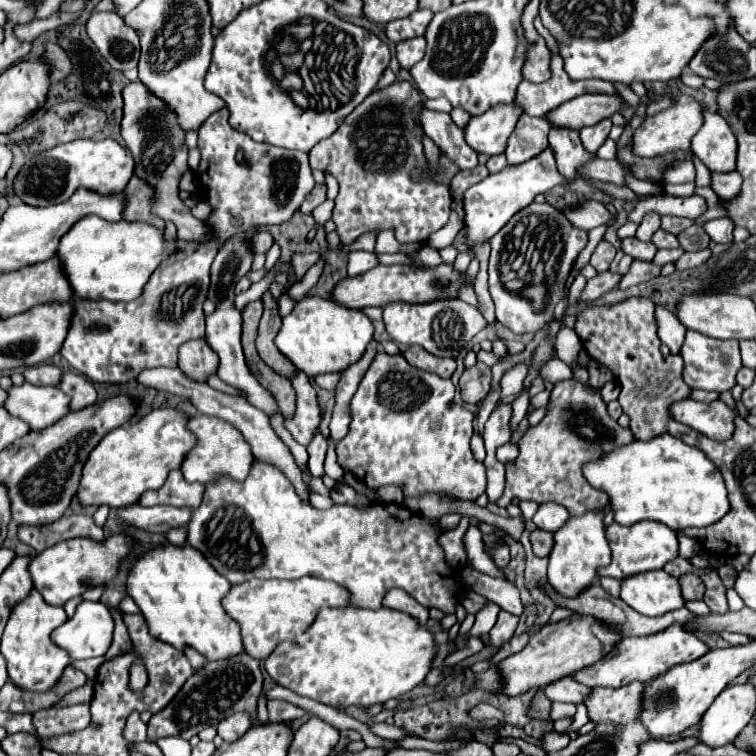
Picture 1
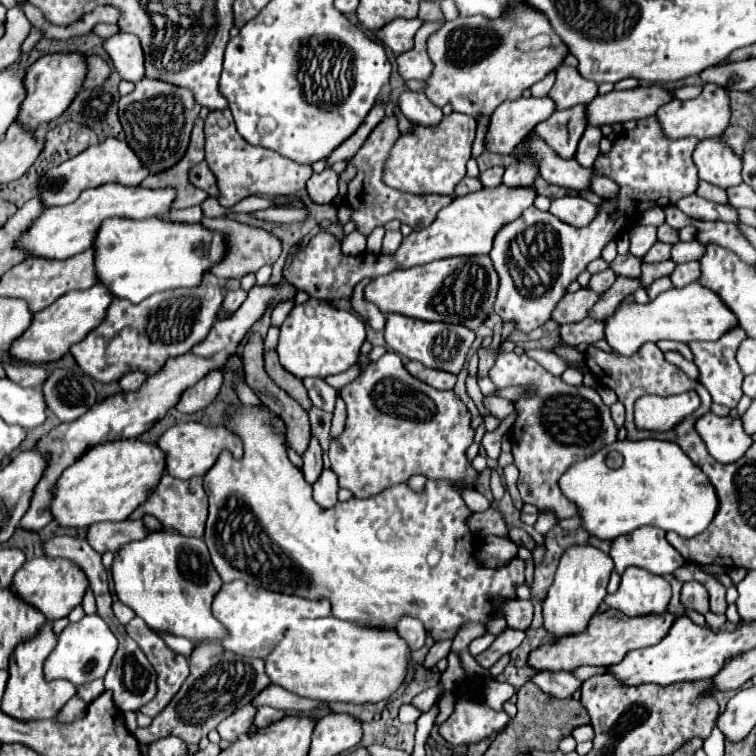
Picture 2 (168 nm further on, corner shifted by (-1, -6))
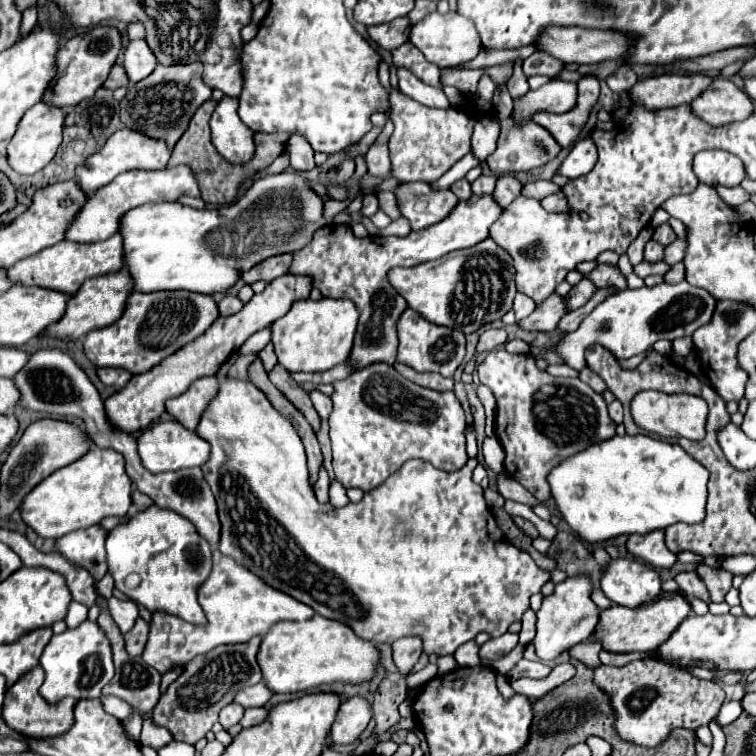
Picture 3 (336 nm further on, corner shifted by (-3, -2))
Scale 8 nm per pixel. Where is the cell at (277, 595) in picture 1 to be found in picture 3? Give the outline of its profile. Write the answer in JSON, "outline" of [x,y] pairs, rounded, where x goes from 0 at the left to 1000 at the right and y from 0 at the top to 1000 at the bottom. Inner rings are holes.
{"outline":[[[282,728],[282,754],[276,765],[263,775],[261,788],[274,815],[271,828],[247,825],[239,823],[239,817],[216,810],[200,812],[197,847],[187,870],[210,892],[218,892],[231,881],[245,881],[258,868],[271,865],[290,852],[327,849],[340,839],[351,841],[356,831],[369,820],[409,820],[417,812],[401,796],[393,796],[390,791],[353,775],[345,765],[337,765],[337,759],[327,757],[327,751],[316,749],[308,738],[290,733],[290,728]]]}

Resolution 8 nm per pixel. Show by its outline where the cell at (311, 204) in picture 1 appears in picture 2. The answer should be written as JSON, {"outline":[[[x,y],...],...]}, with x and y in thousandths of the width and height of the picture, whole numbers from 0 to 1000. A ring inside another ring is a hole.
{"outline":[[[427,225],[425,230],[414,230],[406,241],[406,257],[417,270],[438,270],[446,259],[446,238],[448,230],[440,225]]]}

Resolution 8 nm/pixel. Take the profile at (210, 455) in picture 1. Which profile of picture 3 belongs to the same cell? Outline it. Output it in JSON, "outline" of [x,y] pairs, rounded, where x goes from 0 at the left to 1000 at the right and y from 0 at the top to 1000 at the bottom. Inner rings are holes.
{"outline":[[[205,558],[194,569],[187,571],[181,579],[181,595],[187,603],[187,614],[202,624],[221,624],[221,622],[237,622],[237,619],[255,619],[255,616],[269,616],[276,606],[279,590],[261,577],[261,571],[250,571],[242,566],[237,558]]]}

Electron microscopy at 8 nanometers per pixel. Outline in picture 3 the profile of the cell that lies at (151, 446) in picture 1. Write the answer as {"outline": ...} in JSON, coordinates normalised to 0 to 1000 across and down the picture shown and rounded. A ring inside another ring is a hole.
{"outline":[[[123,593],[118,601],[104,606],[102,611],[70,624],[57,638],[52,638],[28,664],[28,685],[30,690],[44,698],[57,712],[81,712],[83,706],[91,706],[104,698],[115,698],[123,693],[131,693],[142,683],[165,683],[173,669],[173,635],[165,624],[165,608],[152,595],[136,595]]]}

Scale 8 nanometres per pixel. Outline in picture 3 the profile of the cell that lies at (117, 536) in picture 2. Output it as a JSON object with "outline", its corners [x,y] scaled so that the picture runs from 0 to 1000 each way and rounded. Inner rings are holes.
{"outline":[[[126,693],[120,698],[99,701],[73,714],[73,730],[97,749],[112,751],[126,765],[126,770],[131,770],[142,759],[139,712],[142,704]]]}

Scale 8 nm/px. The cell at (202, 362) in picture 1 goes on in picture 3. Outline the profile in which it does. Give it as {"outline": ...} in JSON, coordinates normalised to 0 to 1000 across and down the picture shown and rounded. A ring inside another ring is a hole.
{"outline":[[[284,497],[263,500],[247,513],[247,519],[221,529],[218,540],[231,556],[237,556],[237,561],[247,563],[247,569],[258,569],[276,529],[287,519],[287,511],[290,511],[290,503]]]}

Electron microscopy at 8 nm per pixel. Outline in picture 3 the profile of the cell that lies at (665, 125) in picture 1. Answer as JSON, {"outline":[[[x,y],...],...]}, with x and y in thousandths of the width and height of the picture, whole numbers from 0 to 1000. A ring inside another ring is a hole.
{"outline":[[[962,103],[946,106],[922,132],[917,132],[914,143],[940,167],[956,167],[996,151],[993,130]]]}

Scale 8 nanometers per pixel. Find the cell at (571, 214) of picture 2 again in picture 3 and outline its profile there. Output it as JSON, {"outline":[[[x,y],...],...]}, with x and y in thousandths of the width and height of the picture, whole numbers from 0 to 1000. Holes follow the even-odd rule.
{"outline":[[[745,254],[726,257],[724,262],[716,265],[716,272],[718,272],[724,280],[750,280],[750,265],[747,265],[747,257],[745,257]]]}

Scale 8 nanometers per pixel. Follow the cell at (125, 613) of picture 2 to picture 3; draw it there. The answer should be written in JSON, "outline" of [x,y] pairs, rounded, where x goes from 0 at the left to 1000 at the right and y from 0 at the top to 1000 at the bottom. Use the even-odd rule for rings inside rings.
{"outline":[[[144,791],[144,812],[152,820],[152,825],[157,828],[157,833],[165,839],[168,833],[176,831],[179,820],[184,817],[184,807],[176,796],[165,796],[165,794],[155,794],[155,791]]]}

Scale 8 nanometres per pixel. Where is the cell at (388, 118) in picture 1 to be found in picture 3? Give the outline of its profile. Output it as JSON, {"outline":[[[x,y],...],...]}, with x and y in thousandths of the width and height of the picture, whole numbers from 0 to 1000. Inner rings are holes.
{"outline":[[[563,241],[533,242],[522,251],[530,267],[530,283],[544,294],[546,304],[560,304],[591,288],[607,262],[597,251],[570,251]]]}

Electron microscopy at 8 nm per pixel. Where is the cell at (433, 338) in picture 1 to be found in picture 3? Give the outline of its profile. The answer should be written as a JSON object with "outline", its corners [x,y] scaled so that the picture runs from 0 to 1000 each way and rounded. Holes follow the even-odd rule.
{"outline":[[[538,407],[530,415],[525,437],[528,437],[525,479],[544,484],[552,492],[581,492],[583,497],[597,500],[615,471],[615,442],[612,439],[565,426],[557,415],[552,415],[544,407]]]}

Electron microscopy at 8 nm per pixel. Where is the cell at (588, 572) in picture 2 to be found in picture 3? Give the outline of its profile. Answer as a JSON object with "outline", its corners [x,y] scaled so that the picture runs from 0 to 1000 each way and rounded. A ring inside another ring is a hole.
{"outline":[[[755,762],[734,775],[734,783],[718,791],[718,802],[710,810],[710,839],[705,847],[708,865],[713,873],[729,876],[742,862],[779,844],[792,823],[792,804],[782,794],[782,767],[779,762]]]}

